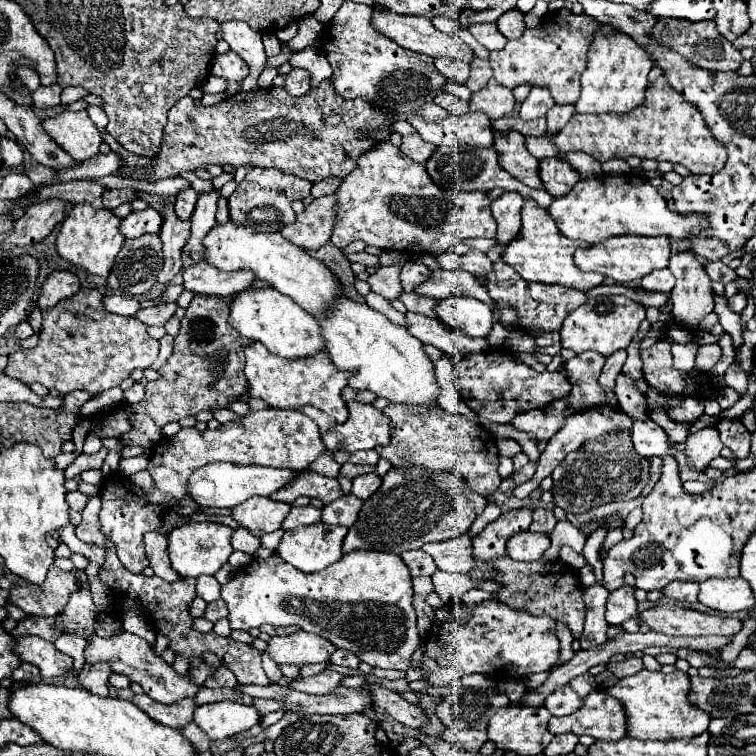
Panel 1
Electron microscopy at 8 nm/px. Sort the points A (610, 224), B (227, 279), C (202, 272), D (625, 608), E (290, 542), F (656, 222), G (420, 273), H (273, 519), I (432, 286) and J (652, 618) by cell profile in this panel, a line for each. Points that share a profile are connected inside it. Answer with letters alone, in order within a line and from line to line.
A F
B C
D
E
G
H
I
J

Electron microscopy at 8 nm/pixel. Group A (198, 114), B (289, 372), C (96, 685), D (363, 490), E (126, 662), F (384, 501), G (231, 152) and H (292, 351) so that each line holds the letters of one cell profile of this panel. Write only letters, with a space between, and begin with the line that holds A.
A G
B
C
D
E
F
H

